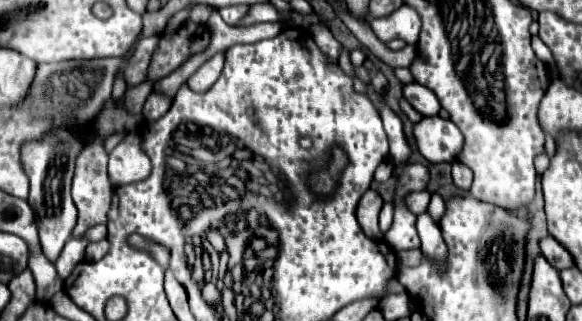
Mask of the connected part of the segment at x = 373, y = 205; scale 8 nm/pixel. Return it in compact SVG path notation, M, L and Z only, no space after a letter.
M372 188L358 202L358 222L364 230L364 234L372 236L374 240L382 238L382 232L378 228L378 214L380 214L382 206L384 206L382 196L378 192L374 192Z

